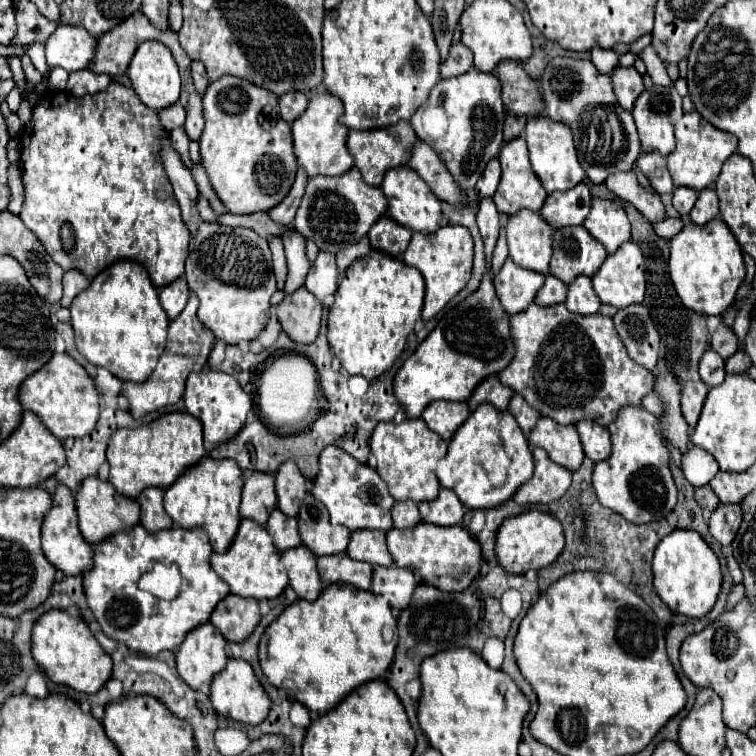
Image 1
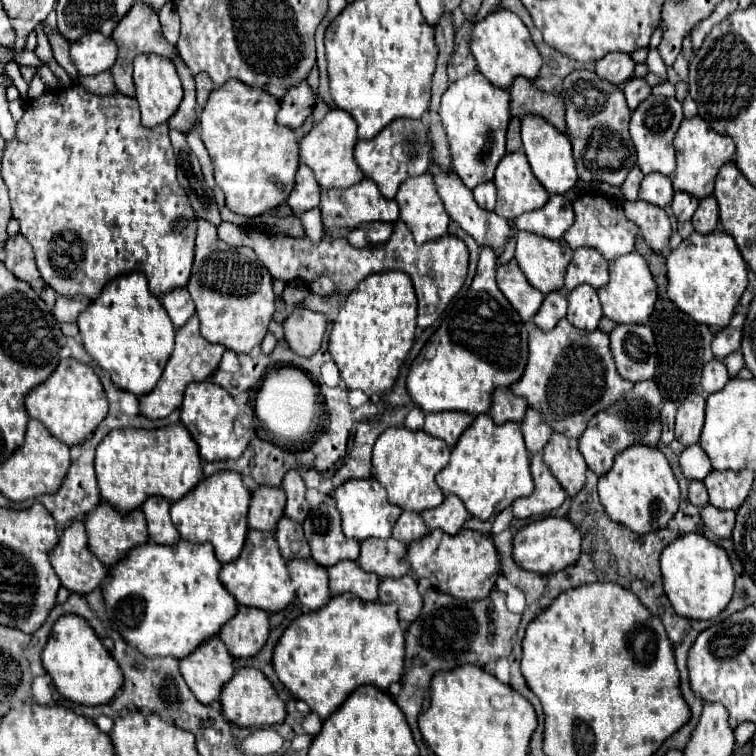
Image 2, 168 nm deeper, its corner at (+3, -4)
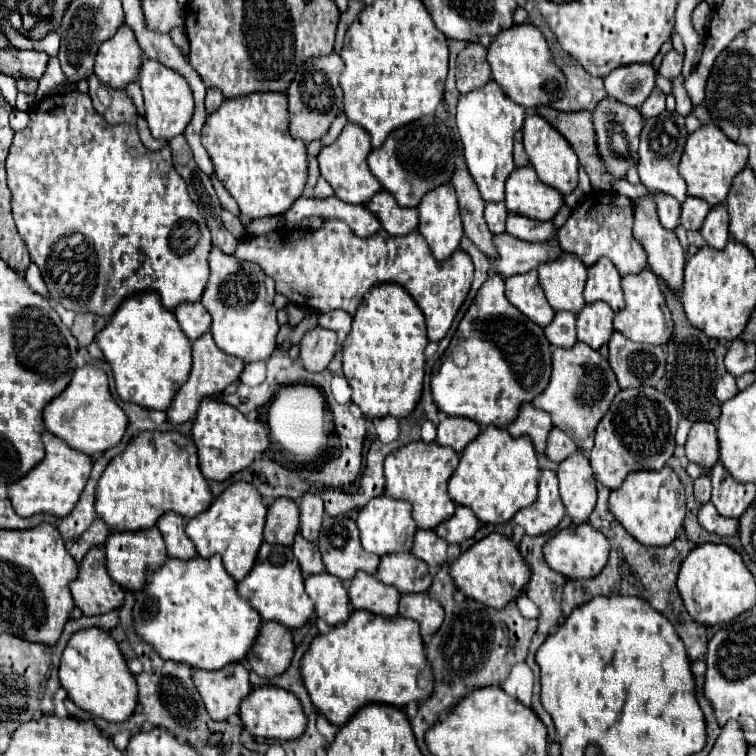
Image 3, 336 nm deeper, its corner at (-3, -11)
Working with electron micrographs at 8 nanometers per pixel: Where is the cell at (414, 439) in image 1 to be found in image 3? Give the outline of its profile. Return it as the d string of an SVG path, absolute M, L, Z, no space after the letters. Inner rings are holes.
M435 441L407 443L385 457L385 495L409 501L413 507L411 517L417 527L435 529L443 519L449 519L455 513L455 503L447 495L447 481L457 463L459 455L451 447L441 447Z

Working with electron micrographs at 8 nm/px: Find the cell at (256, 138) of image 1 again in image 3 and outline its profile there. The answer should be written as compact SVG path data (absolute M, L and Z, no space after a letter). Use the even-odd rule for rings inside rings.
M285 93L225 99L219 111L207 117L201 139L219 181L235 197L243 215L251 219L281 215L301 197L307 181L307 151L301 139L289 135Z

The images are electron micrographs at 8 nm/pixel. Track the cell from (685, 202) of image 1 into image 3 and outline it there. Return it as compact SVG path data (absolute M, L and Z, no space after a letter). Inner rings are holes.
M687 197L681 205L681 225L685 229L699 229L707 213L709 213L709 205L703 203L703 199Z

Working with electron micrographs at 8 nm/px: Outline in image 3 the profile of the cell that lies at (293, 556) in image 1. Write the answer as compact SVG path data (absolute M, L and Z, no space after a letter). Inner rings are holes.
M327 571L307 575L305 591L315 605L315 615L327 625L339 625L341 621L347 621L347 615L351 613L347 603L347 589L335 575Z

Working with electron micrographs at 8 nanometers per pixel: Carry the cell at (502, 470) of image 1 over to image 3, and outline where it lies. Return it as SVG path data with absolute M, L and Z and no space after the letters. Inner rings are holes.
M485 427L461 453L459 467L449 479L449 497L469 507L481 523L507 523L513 515L537 499L537 453L527 435L511 437L503 427Z

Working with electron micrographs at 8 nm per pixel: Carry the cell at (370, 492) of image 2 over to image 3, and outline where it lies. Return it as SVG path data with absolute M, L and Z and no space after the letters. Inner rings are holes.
M387 495L371 499L365 507L361 507L357 511L357 527L359 527L359 533L361 533L363 549L369 551L369 553L375 553L375 555L411 551L413 533L417 531L417 525L411 519L411 505L407 501L391 499Z

